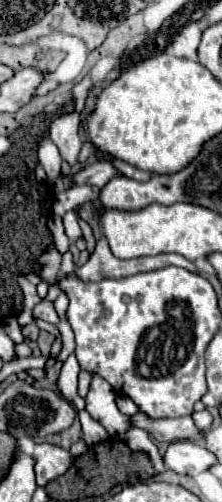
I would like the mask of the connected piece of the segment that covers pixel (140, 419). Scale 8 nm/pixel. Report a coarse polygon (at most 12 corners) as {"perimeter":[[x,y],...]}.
{"perimeter":[[143,412],[133,426],[147,430],[157,442],[201,440],[203,430],[191,416],[151,420]]}

